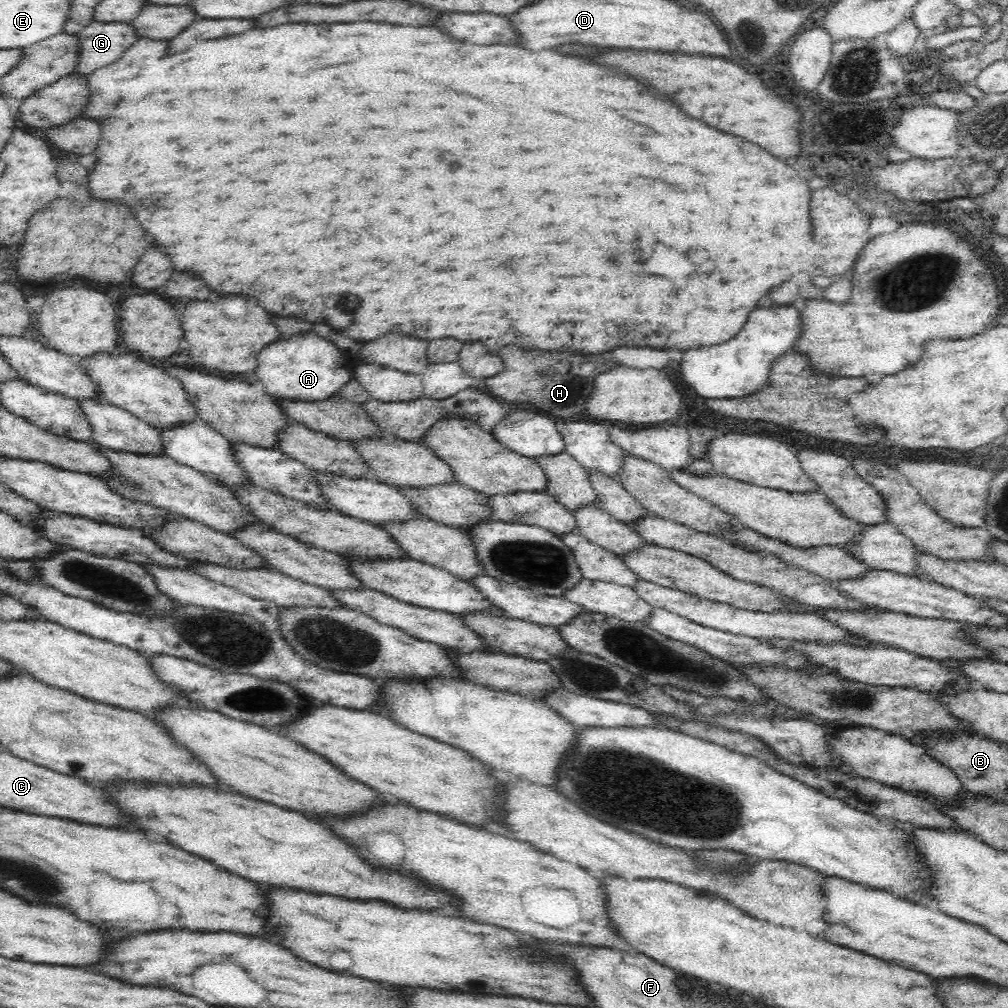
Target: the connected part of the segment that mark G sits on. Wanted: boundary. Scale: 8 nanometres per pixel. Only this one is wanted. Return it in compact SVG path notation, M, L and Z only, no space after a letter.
M92 21L77 34L81 49L75 72L85 75L116 62L140 38L132 23Z

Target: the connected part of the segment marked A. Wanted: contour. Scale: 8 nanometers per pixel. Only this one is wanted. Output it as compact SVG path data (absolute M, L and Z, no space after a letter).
M294 334L288 340L278 340L268 344L258 356L257 368L254 370L264 385L266 392L275 400L324 400L352 380L353 373L348 368L346 352L332 342L314 334Z

